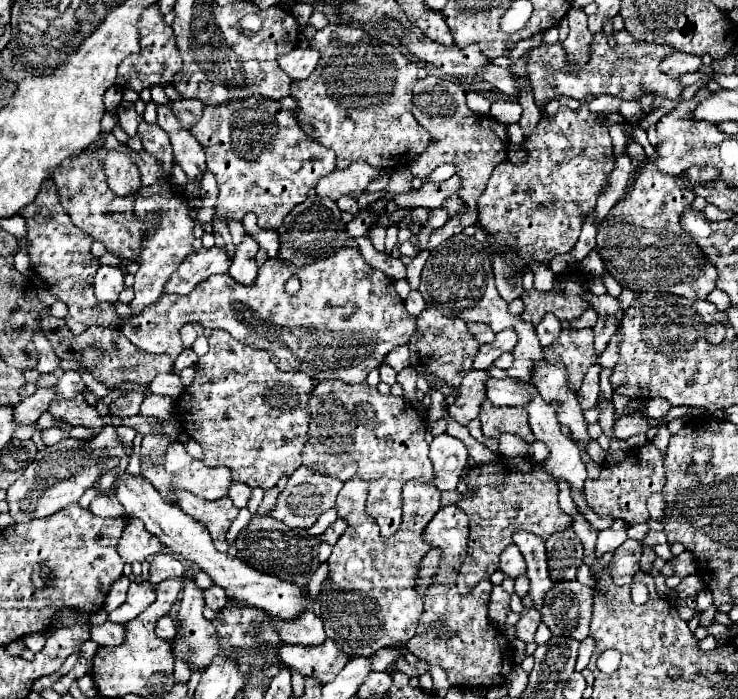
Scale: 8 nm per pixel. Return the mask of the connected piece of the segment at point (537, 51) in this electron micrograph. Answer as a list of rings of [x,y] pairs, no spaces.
[[[626,30],[614,32],[616,36],[616,46],[608,44],[608,36],[604,32],[596,34],[592,40],[592,58],[586,66],[570,66],[564,56],[564,48],[556,44],[546,44],[542,42],[540,48],[534,48],[528,56],[528,82],[534,88],[534,98],[536,104],[544,104],[556,96],[570,96],[576,100],[584,100],[586,94],[610,94],[620,100],[638,100],[642,92],[656,92],[656,102],[654,108],[662,98],[672,98],[678,100],[682,92],[682,84],[676,78],[666,76],[664,72],[658,70],[658,64],[664,56],[674,52],[670,46],[660,46],[660,44],[648,44],[648,42],[624,42]]]

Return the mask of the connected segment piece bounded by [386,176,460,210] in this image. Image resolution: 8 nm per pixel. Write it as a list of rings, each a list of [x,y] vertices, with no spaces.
[[[452,176],[446,182],[426,182],[420,190],[408,192],[408,194],[394,194],[388,196],[386,200],[394,200],[400,208],[412,210],[412,208],[440,208],[446,198],[452,194],[458,194],[460,180],[458,176]]]

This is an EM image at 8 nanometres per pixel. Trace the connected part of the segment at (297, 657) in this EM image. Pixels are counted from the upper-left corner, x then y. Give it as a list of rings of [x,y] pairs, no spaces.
[[[330,638],[322,646],[282,644],[282,646],[270,646],[268,650],[274,652],[274,656],[282,664],[294,668],[304,676],[318,678],[320,682],[332,682],[348,662],[348,656],[340,652]]]

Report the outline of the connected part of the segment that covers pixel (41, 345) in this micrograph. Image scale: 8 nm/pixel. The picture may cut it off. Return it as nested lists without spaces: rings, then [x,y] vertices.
[[[38,332],[38,334],[34,336],[34,344],[36,344],[36,350],[38,350],[38,354],[40,354],[38,368],[36,368],[40,374],[50,374],[50,372],[54,372],[56,368],[60,368],[60,360],[58,360],[58,356],[54,354],[54,350],[52,350],[48,338],[46,338],[42,332]]]

